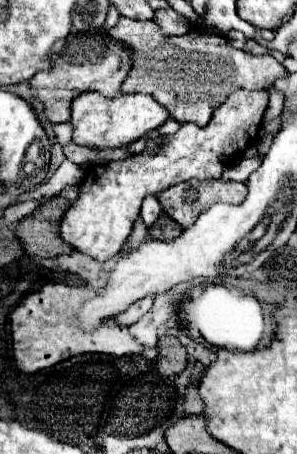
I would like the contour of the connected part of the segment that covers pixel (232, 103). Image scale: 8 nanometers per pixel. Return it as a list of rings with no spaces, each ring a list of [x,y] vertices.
[[[238,90],[222,106],[214,110],[208,126],[200,128],[194,124],[182,124],[176,134],[160,136],[150,134],[148,146],[142,154],[130,156],[118,162],[106,162],[92,166],[84,182],[80,184],[80,196],[68,208],[60,220],[60,238],[76,248],[78,252],[106,262],[116,256],[130,236],[134,220],[140,216],[140,206],[146,194],[158,194],[164,188],[196,178],[218,178],[228,162],[220,162],[218,156],[226,154],[228,160],[236,160],[248,144],[258,140],[260,122],[268,108],[268,92]]]

